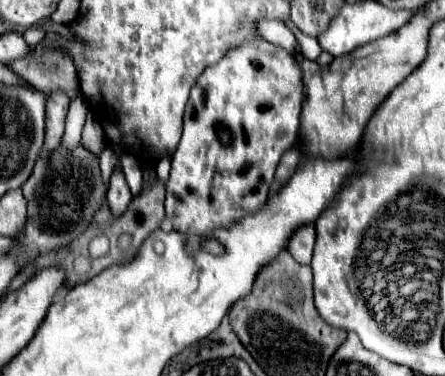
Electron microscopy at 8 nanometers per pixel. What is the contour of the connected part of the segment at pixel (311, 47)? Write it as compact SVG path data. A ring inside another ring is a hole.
M283 21L292 31L298 43L301 46L302 54L309 60L316 60L322 53L322 49L317 41L317 38L305 35L297 29L291 21Z

